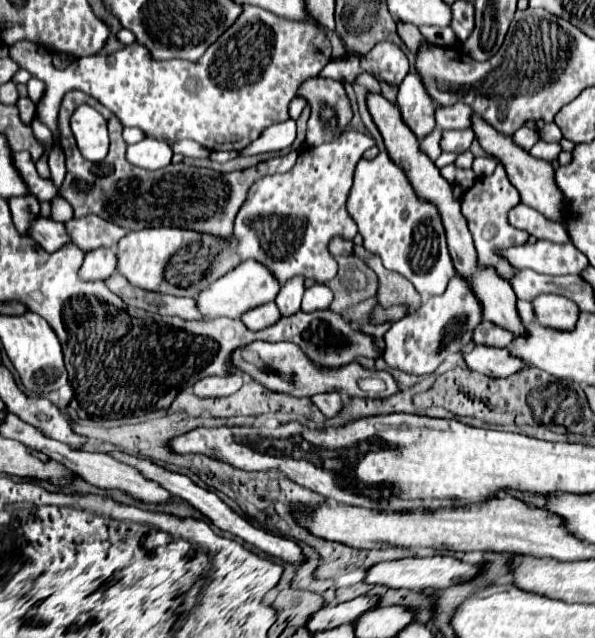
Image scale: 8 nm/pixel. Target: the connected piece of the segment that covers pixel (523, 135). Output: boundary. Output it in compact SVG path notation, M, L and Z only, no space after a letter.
M522 127L522 129L518 129L516 133L514 133L514 141L518 143L518 145L522 145L526 151L536 143L540 139L540 135L538 135L538 131L534 131L534 129L528 129L528 127Z

